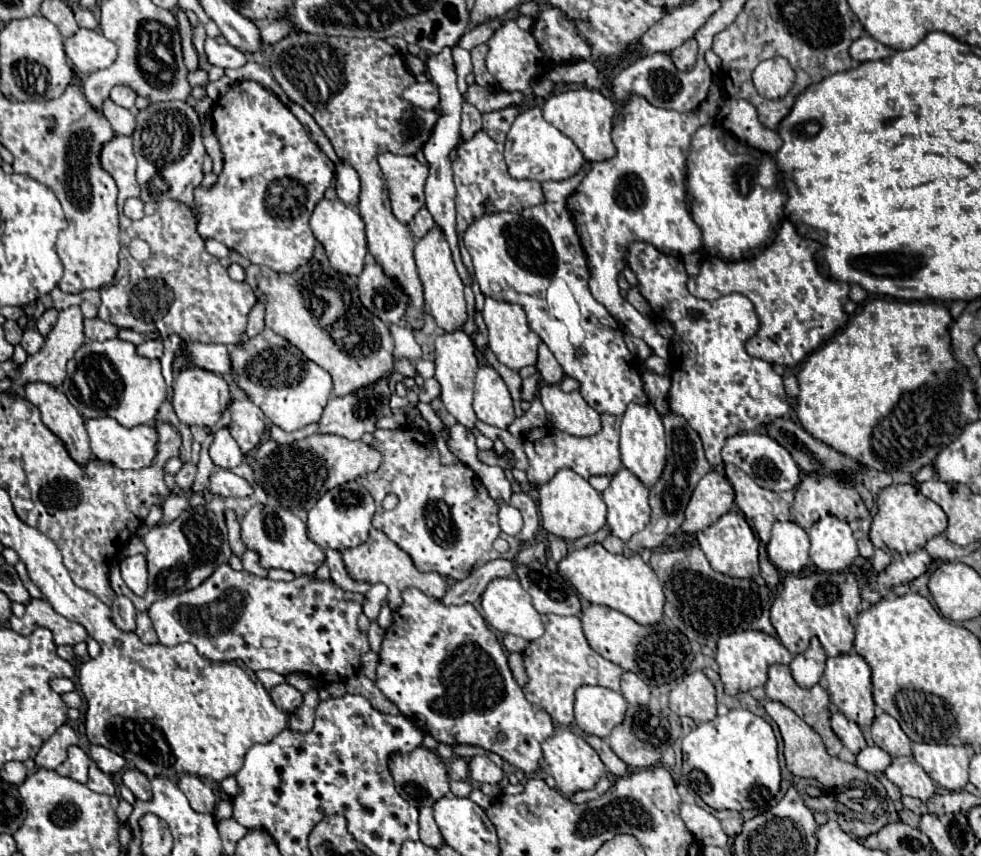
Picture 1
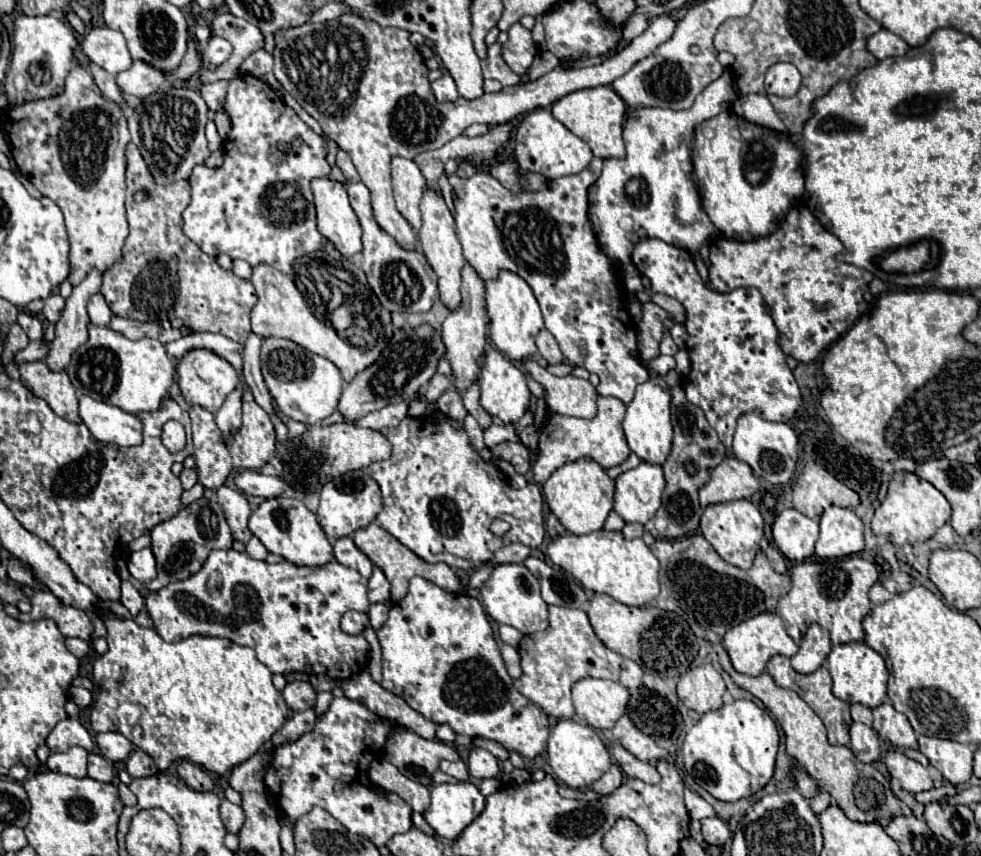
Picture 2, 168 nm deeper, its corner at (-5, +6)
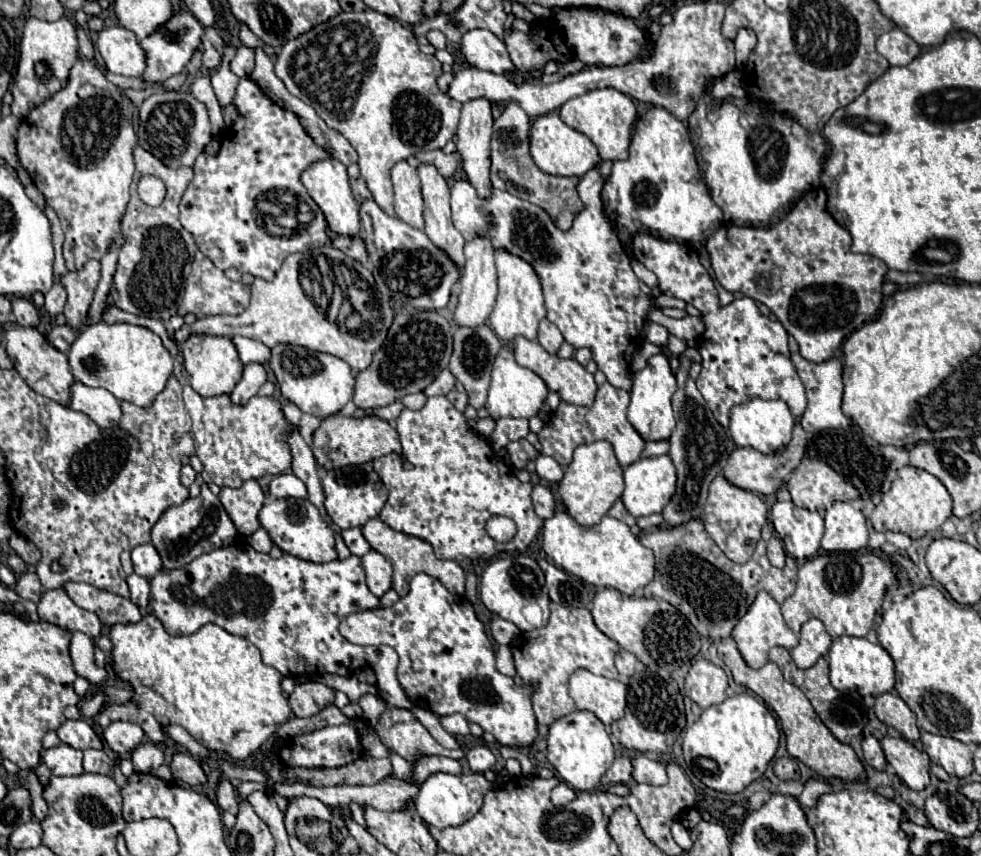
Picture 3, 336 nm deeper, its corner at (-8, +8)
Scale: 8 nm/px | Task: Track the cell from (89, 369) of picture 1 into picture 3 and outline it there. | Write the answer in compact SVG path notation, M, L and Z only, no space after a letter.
M97 322L85 328L71 344L71 370L75 380L85 386L105 388L117 400L127 400L141 408L149 408L173 372L173 358L161 338L145 326L127 322Z

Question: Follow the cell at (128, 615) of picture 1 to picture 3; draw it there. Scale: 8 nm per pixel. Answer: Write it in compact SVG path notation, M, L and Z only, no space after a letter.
M131 574L131 576L127 576L127 584L129 584L129 590L131 590L131 602L137 604L141 612L147 612L149 600L151 600L149 580L139 576L139 574Z

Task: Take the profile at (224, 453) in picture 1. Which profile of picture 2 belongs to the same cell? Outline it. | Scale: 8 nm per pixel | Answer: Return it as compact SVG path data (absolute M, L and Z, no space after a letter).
M236 388L232 394L228 394L226 402L216 412L216 424L222 430L222 436L224 436L226 442L230 442L230 438L240 428L240 416L242 416L242 400L240 400L240 396L242 396L242 390Z

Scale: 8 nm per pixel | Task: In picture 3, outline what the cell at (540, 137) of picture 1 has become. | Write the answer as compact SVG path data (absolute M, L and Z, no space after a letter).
M549 112L549 114L543 114L543 116L535 118L533 126L531 126L529 140L531 140L531 156L533 156L535 164L547 174L583 176L591 168L595 168L599 164L599 160L601 160L597 148L593 146L593 142L585 134L569 128L559 118L559 112Z

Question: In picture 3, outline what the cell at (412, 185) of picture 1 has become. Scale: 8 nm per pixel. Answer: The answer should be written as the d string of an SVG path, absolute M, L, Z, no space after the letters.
M405 160L397 162L391 170L393 186L395 186L395 212L397 216L413 228L423 228L423 198L419 176L413 166Z

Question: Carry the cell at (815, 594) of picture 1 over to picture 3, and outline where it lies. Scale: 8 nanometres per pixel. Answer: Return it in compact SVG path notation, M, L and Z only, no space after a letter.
M827 552L809 558L799 568L795 592L781 604L787 626L797 634L809 618L819 618L833 638L867 636L881 608L885 590L895 582L893 570L871 552Z

